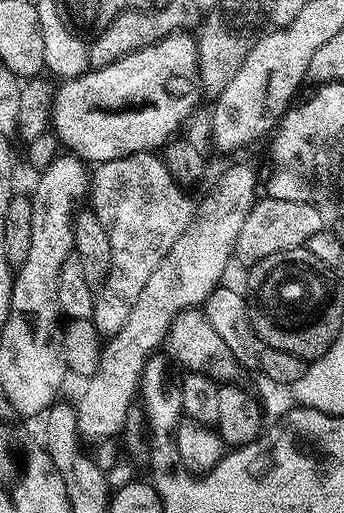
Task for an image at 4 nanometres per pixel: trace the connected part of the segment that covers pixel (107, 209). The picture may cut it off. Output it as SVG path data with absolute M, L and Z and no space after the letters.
M152 152L131 154L115 158L109 162L101 162L90 174L90 203L91 209L100 219L102 228L106 228L106 236L110 236L110 260L112 267L108 273L107 284L99 291L96 298L96 311L92 313L91 321L96 323L96 329L101 335L117 334L126 324L126 316L130 316L130 308L134 308L142 288L146 288L146 280L154 273L154 268L162 264L162 256L174 248L174 240L186 232L192 223L192 215L196 213L197 203L192 202L188 194L184 194L185 187L177 182L166 168L163 157Z

